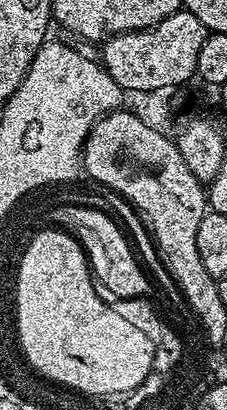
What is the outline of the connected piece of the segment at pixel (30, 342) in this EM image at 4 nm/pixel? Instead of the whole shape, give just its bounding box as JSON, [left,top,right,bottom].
[20,227,153,392]

